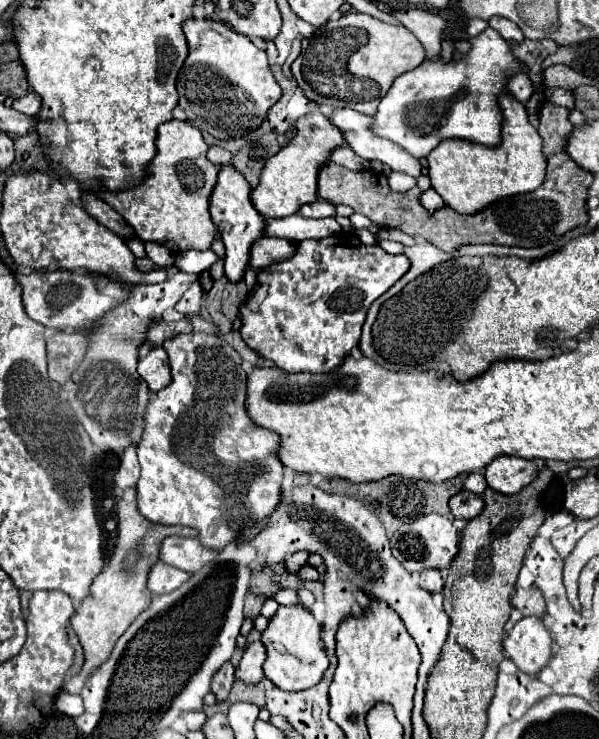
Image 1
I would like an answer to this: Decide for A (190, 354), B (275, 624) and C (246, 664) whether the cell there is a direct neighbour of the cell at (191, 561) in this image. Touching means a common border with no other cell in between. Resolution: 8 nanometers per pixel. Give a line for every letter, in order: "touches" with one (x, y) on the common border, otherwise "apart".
A: touches (207, 546)
B: apart
C: apart

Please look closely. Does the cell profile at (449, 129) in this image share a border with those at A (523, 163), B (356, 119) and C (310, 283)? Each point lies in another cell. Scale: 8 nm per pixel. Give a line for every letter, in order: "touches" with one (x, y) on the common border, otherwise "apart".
A: touches (479, 143)
B: touches (391, 140)
C: apart

